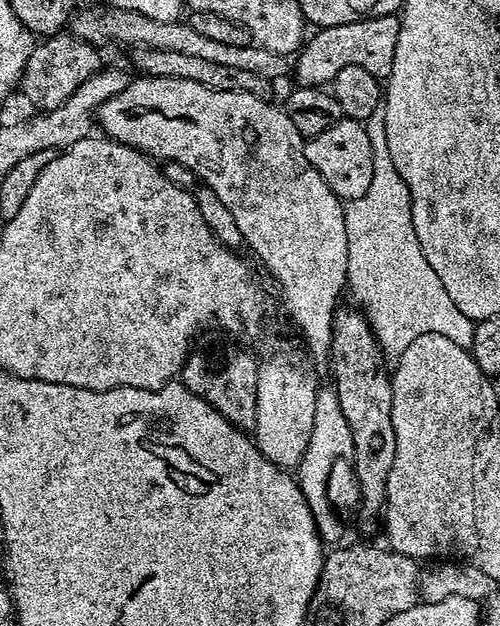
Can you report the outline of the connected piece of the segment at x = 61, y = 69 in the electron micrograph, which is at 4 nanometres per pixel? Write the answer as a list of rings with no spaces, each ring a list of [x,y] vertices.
[[[57,34],[44,39],[35,45],[26,62],[24,72],[20,76],[19,91],[24,91],[24,96],[33,104],[33,109],[53,112],[60,108],[75,94],[78,86],[86,82],[95,72],[102,67],[101,49],[88,44],[85,40],[77,40],[71,34]]]

